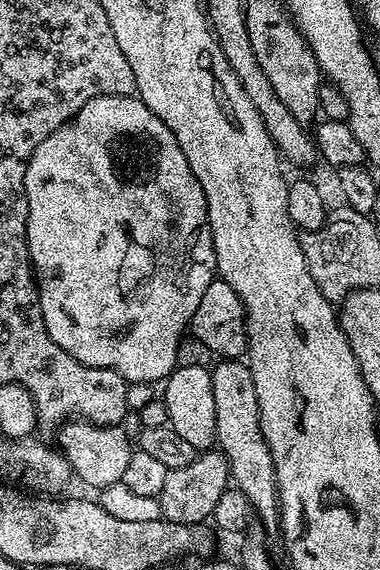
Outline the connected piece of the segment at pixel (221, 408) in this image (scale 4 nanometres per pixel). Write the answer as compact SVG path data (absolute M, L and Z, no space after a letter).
M218 359L211 368L211 391L215 394L216 447L229 464L232 483L249 500L256 519L265 528L269 538L280 537L281 503L277 493L275 462L263 438L263 426L259 414L259 398L255 398L255 381L244 359Z

